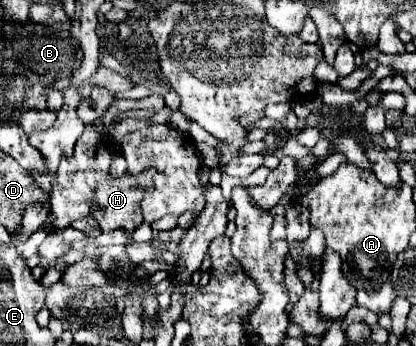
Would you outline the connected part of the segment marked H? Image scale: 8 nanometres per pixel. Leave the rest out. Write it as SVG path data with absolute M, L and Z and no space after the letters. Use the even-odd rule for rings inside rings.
M86 124L82 136L74 146L74 152L70 156L64 156L64 162L60 162L58 174L52 182L50 204L58 226L66 228L78 218L92 216L104 234L112 234L120 228L132 234L142 224L140 202L144 198L144 192L154 190L154 156L150 156L150 168L142 170L140 174L124 172L122 176L112 176L110 166L118 154L122 152L110 150L108 136L98 134L92 124Z

